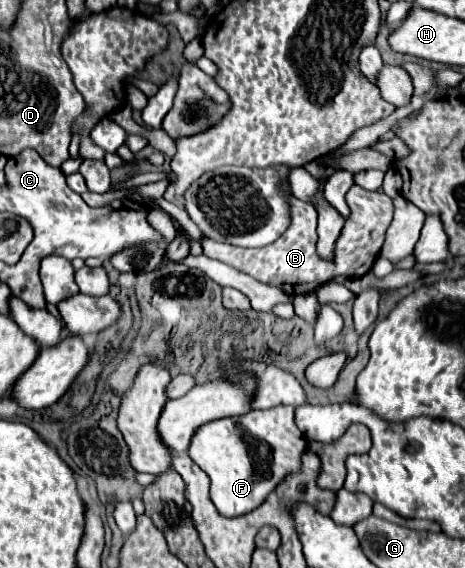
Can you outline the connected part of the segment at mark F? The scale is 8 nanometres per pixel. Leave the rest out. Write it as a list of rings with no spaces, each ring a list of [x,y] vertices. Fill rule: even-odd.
[[[274,406],[200,426],[188,454],[210,476],[210,498],[218,512],[226,518],[236,518],[256,510],[286,474],[298,470],[302,450],[308,450],[308,442],[294,424],[294,406]]]

